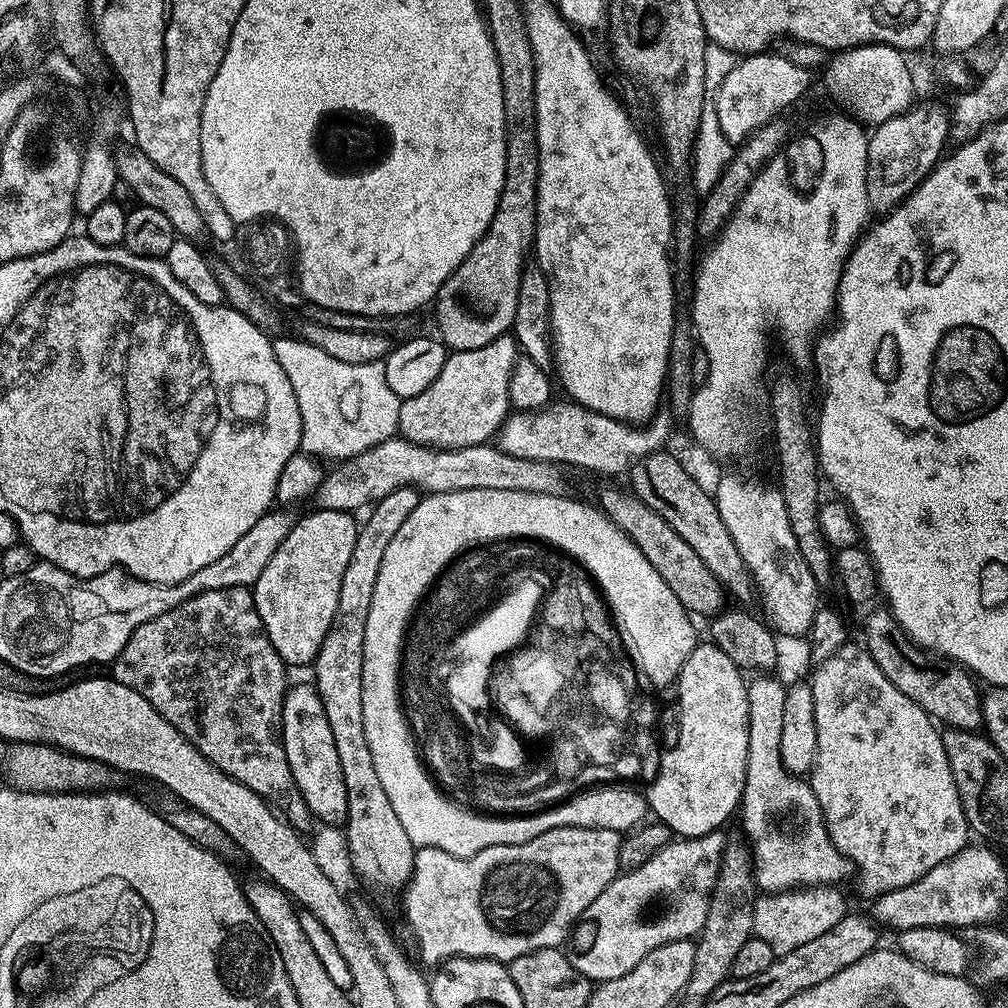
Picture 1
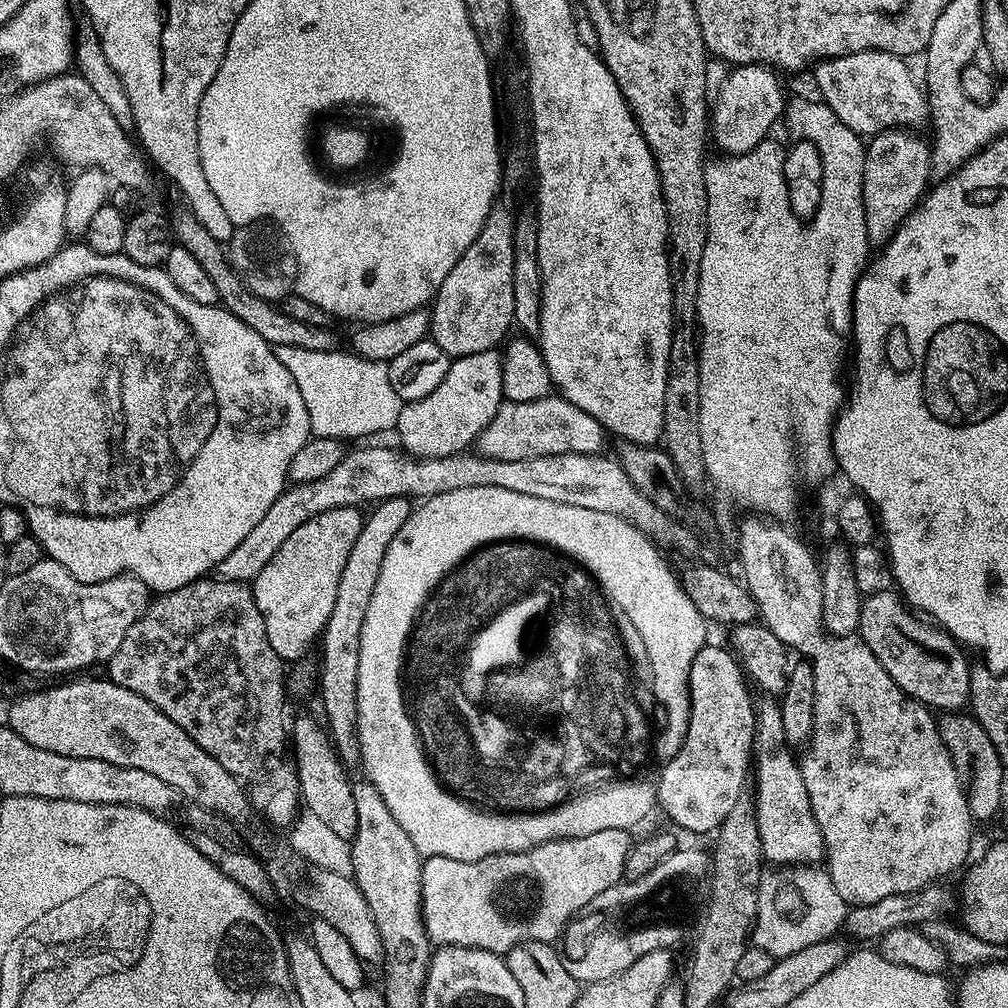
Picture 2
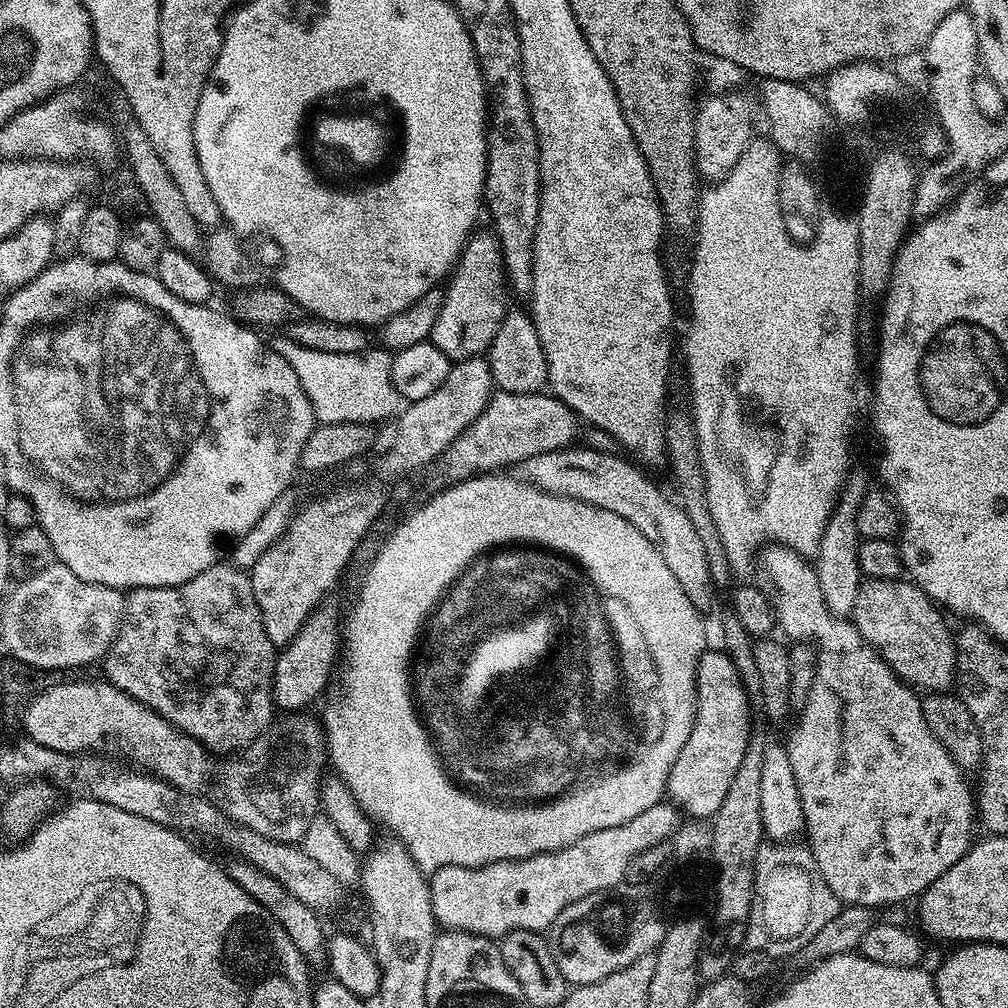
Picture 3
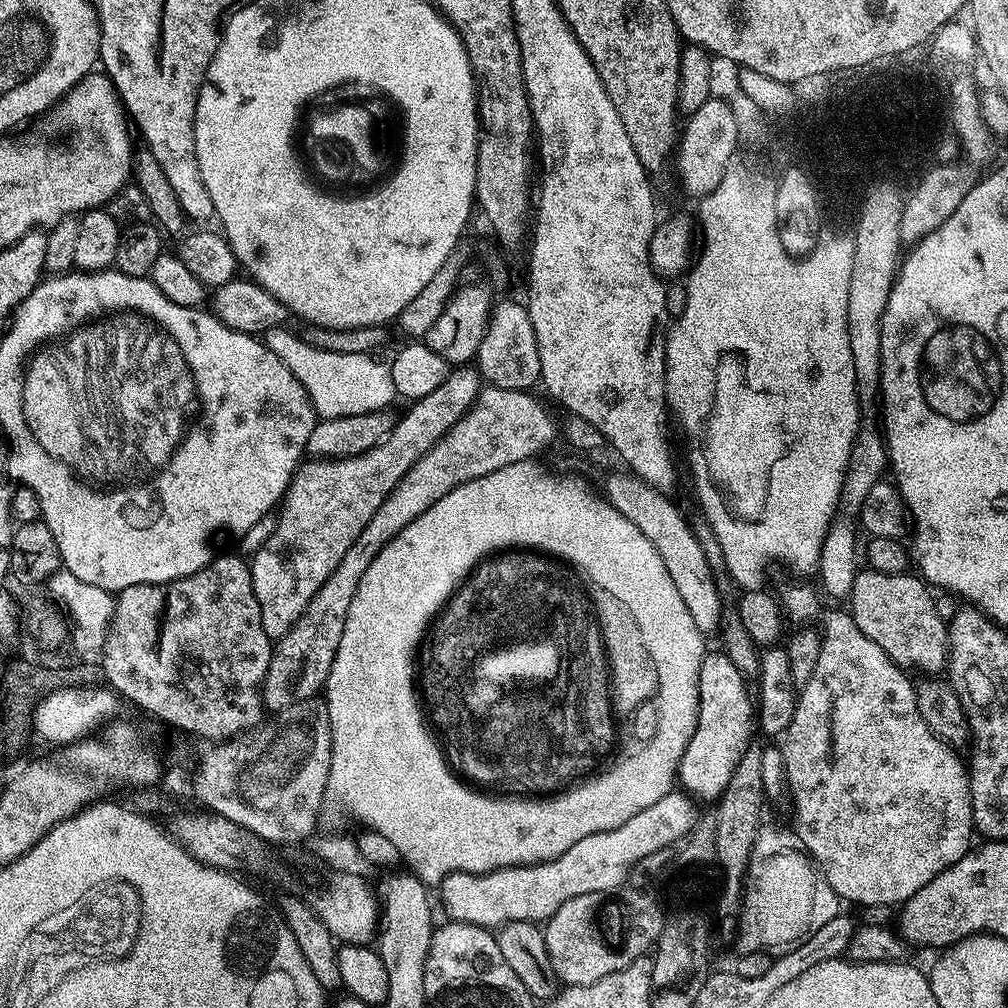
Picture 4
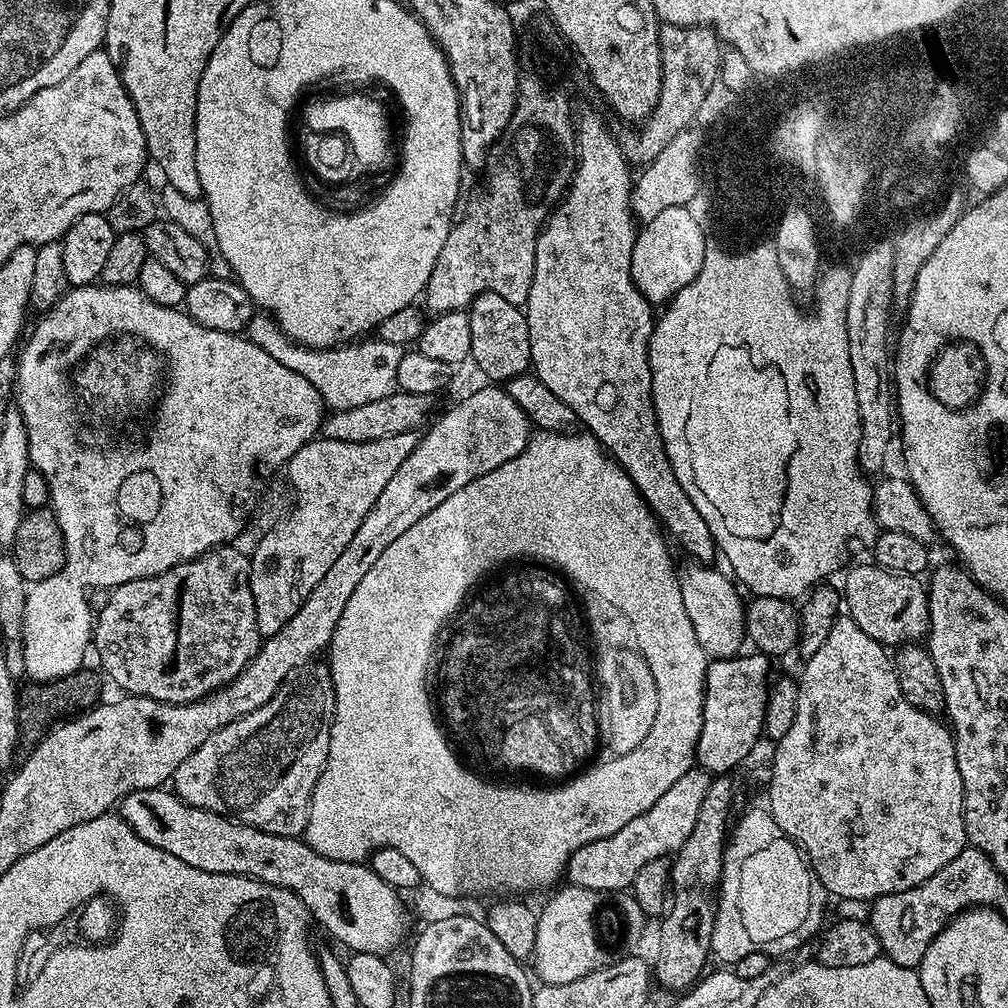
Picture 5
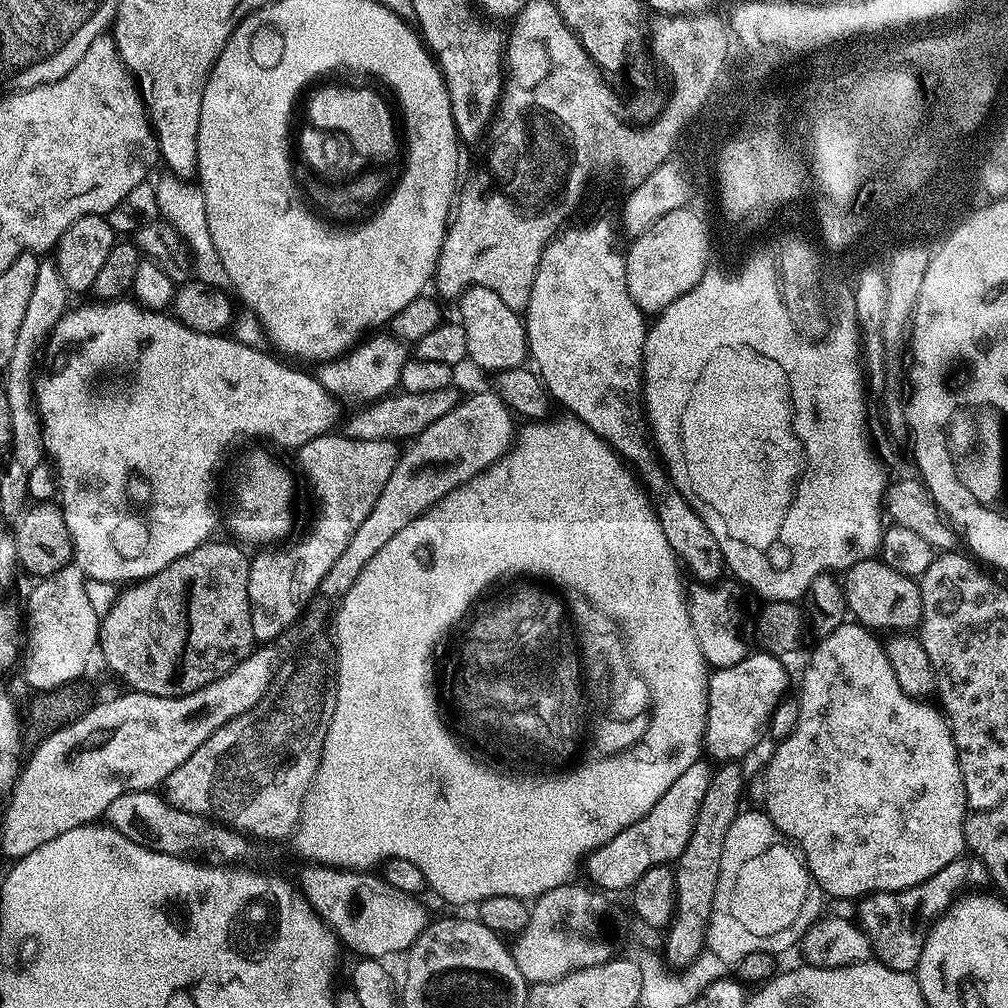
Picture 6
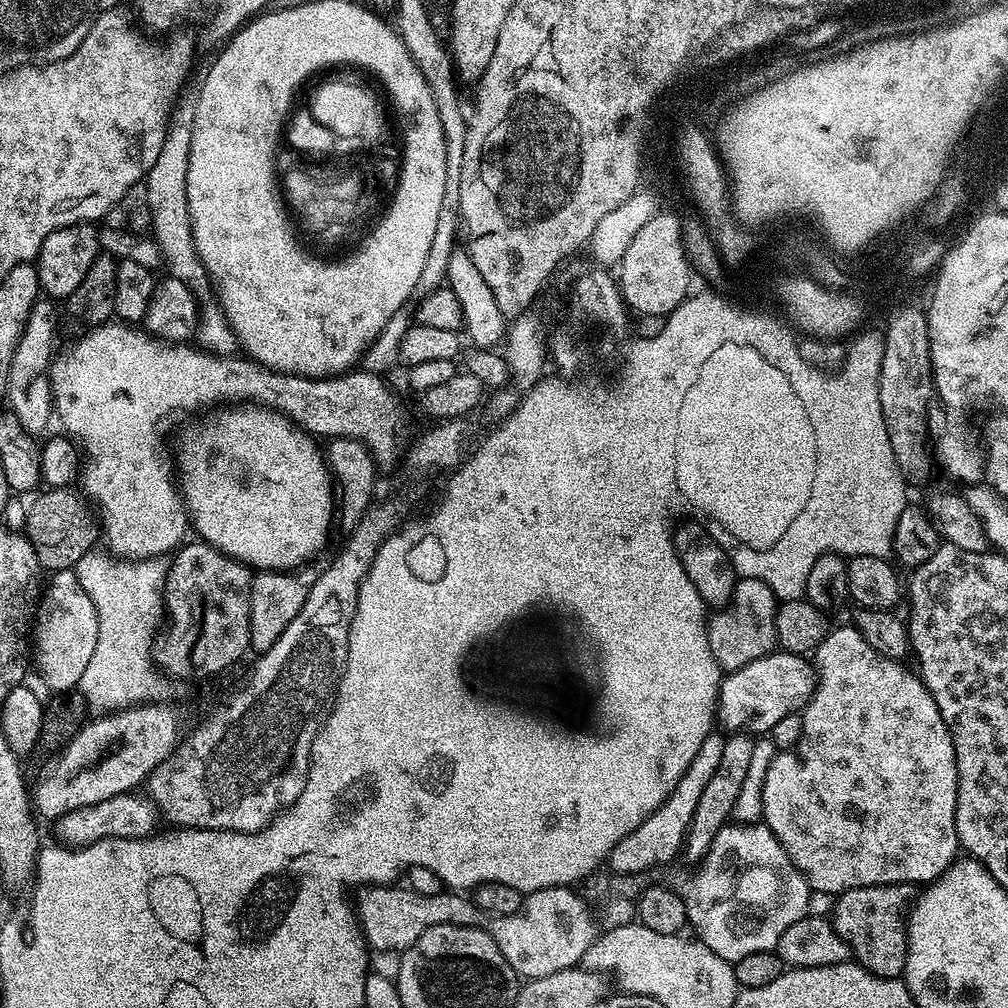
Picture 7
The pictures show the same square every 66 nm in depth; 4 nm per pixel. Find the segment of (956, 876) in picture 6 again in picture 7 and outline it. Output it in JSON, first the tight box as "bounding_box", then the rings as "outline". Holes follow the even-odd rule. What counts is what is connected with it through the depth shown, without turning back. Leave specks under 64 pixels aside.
{"bounding_box":[830,884,917,977],"outline":[[[875,884],[851,888],[835,897],[836,909],[830,913],[832,925],[847,941],[855,959],[875,976],[903,977],[908,958],[906,921],[917,892],[917,885],[914,884]]]}

